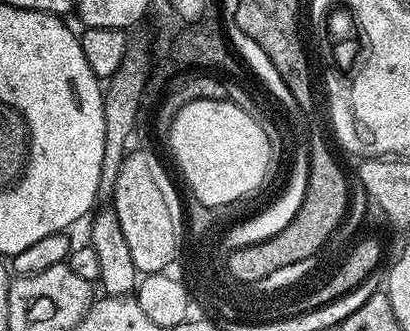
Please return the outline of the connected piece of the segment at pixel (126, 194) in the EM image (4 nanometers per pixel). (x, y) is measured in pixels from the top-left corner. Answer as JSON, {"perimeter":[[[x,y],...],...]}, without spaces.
{"perimeter":[[[139,149],[126,154],[117,172],[113,204],[136,274],[170,270],[185,241],[185,205],[179,202],[179,193],[170,175],[153,150]]]}

